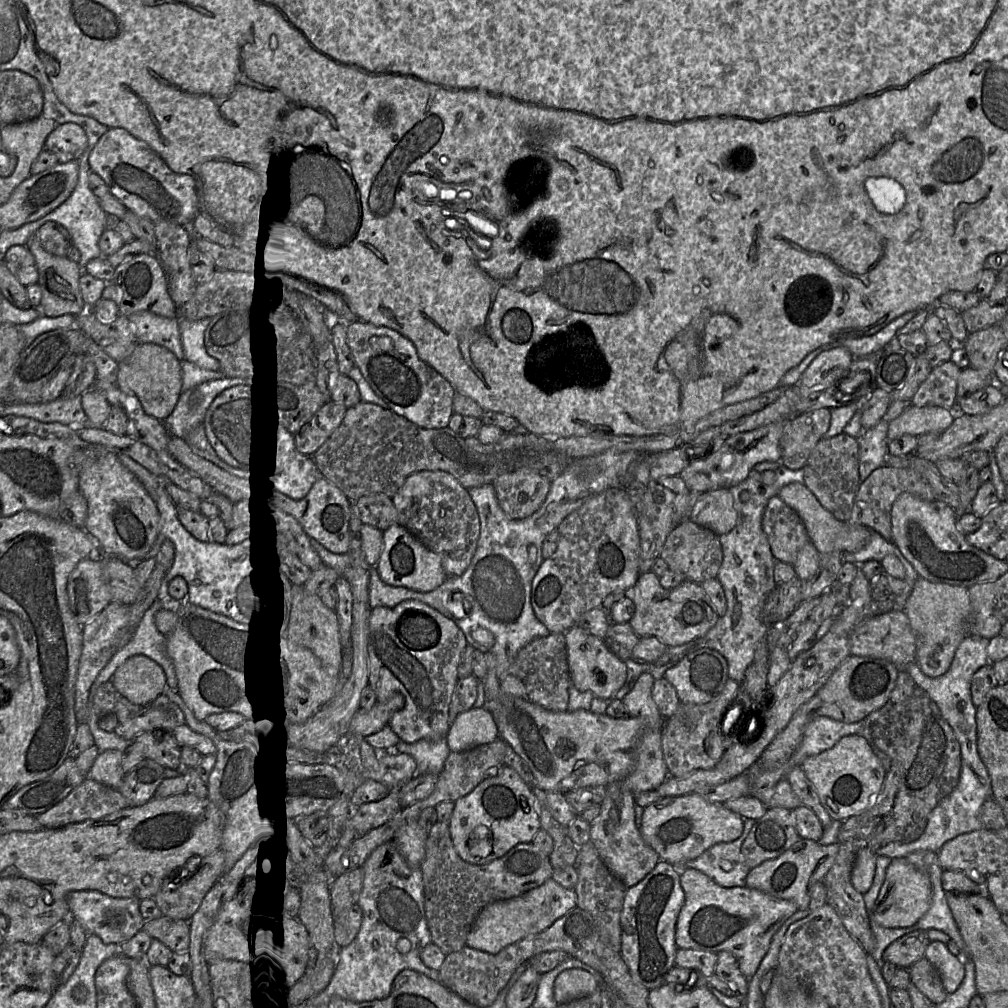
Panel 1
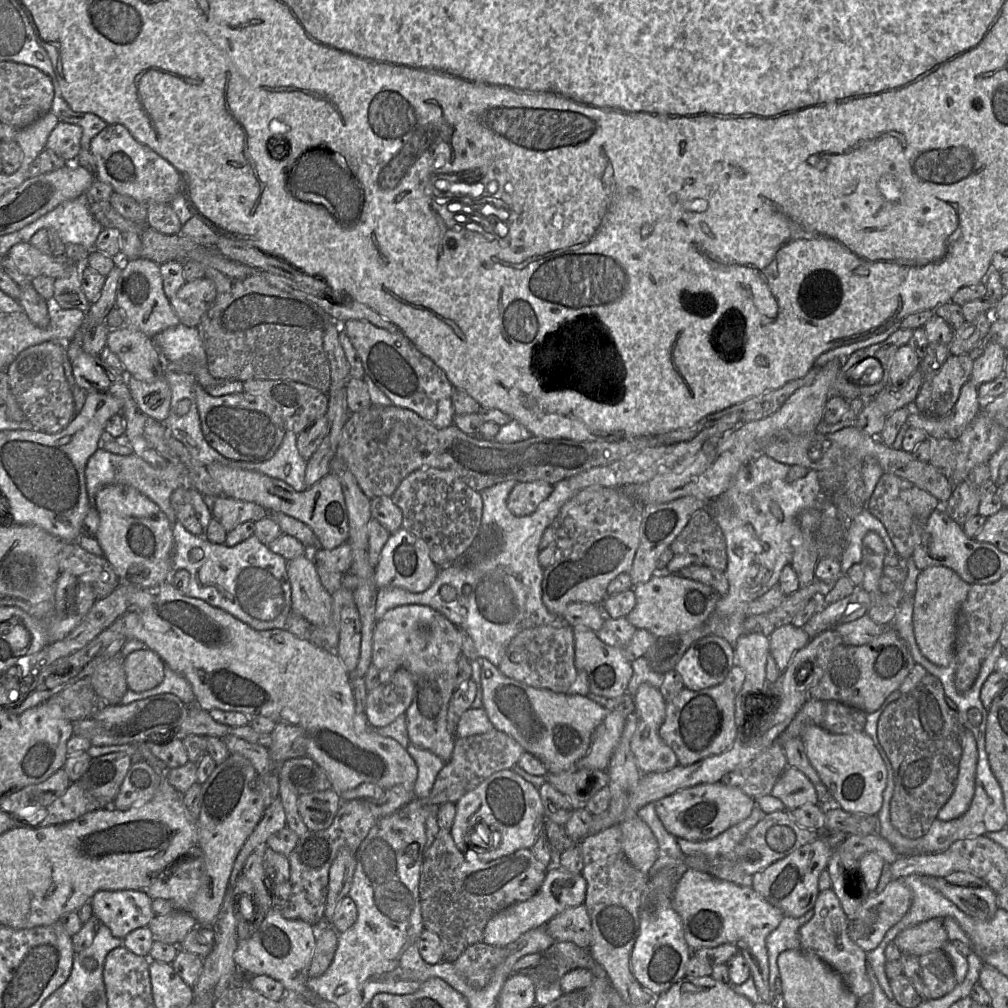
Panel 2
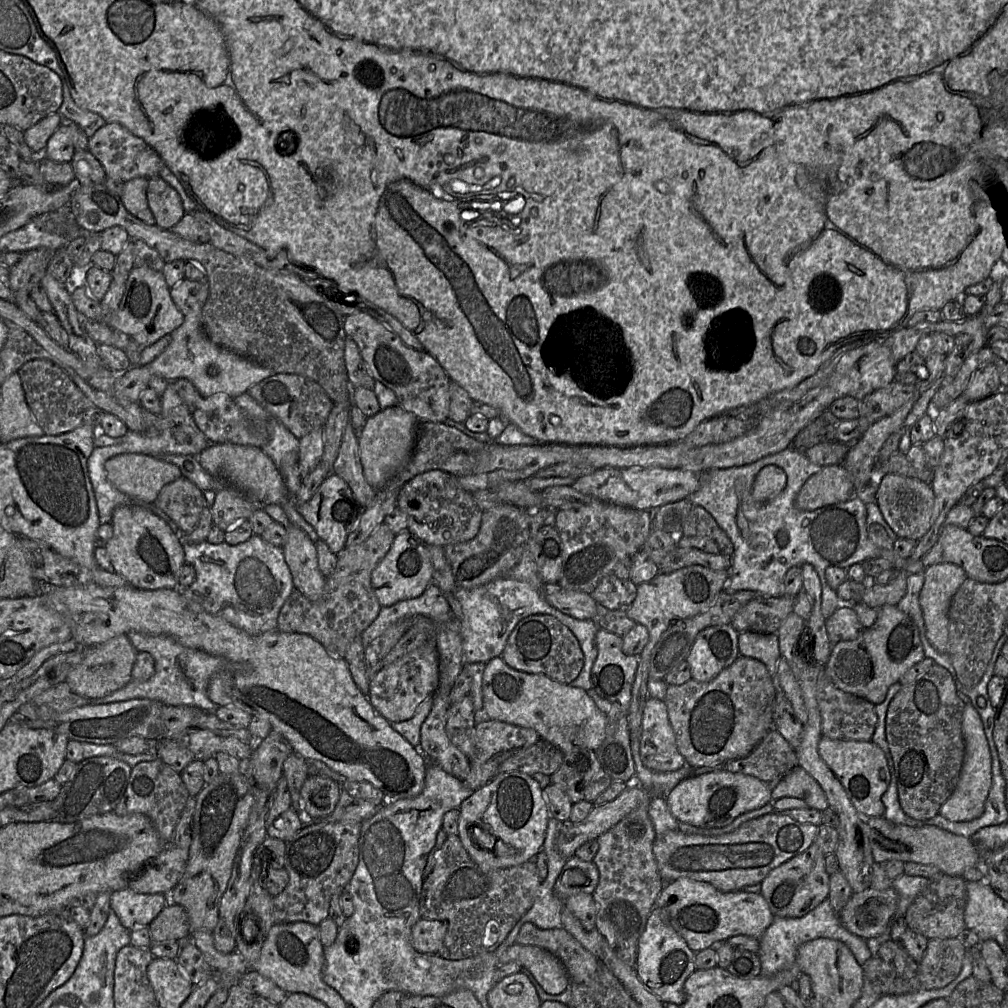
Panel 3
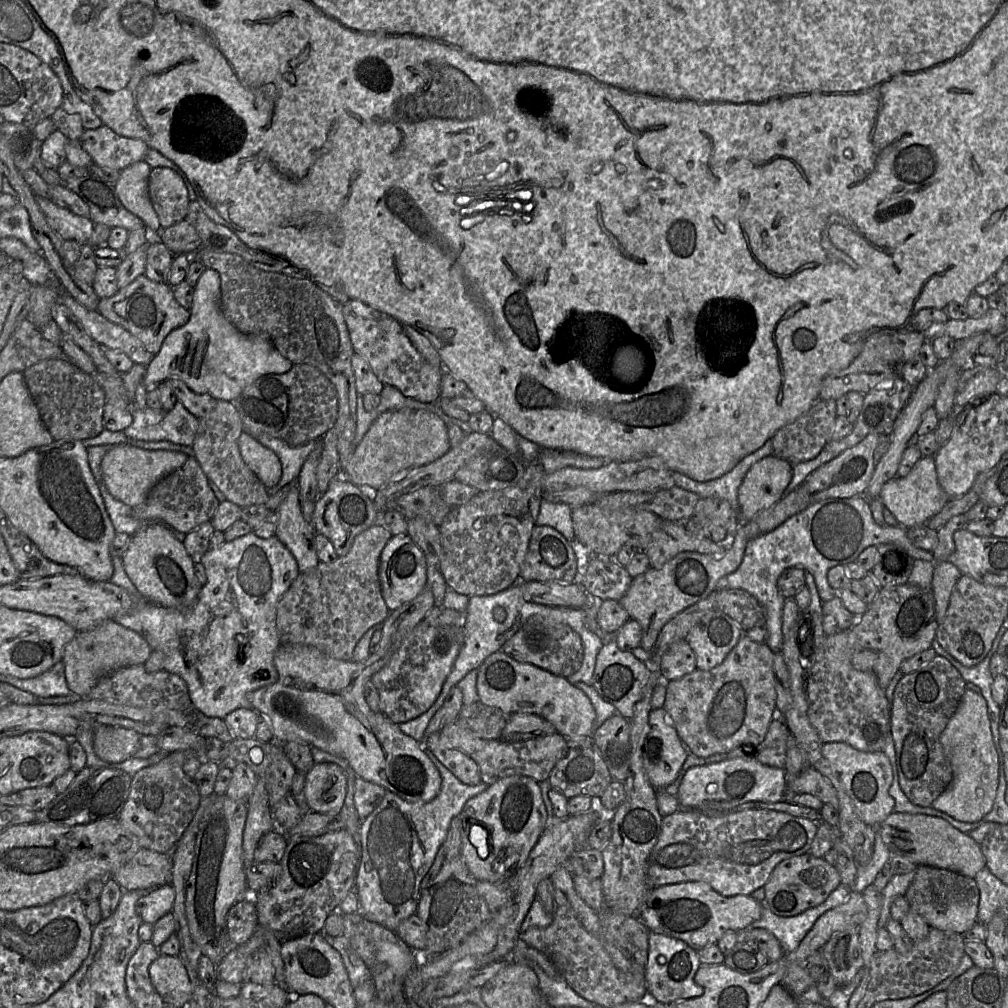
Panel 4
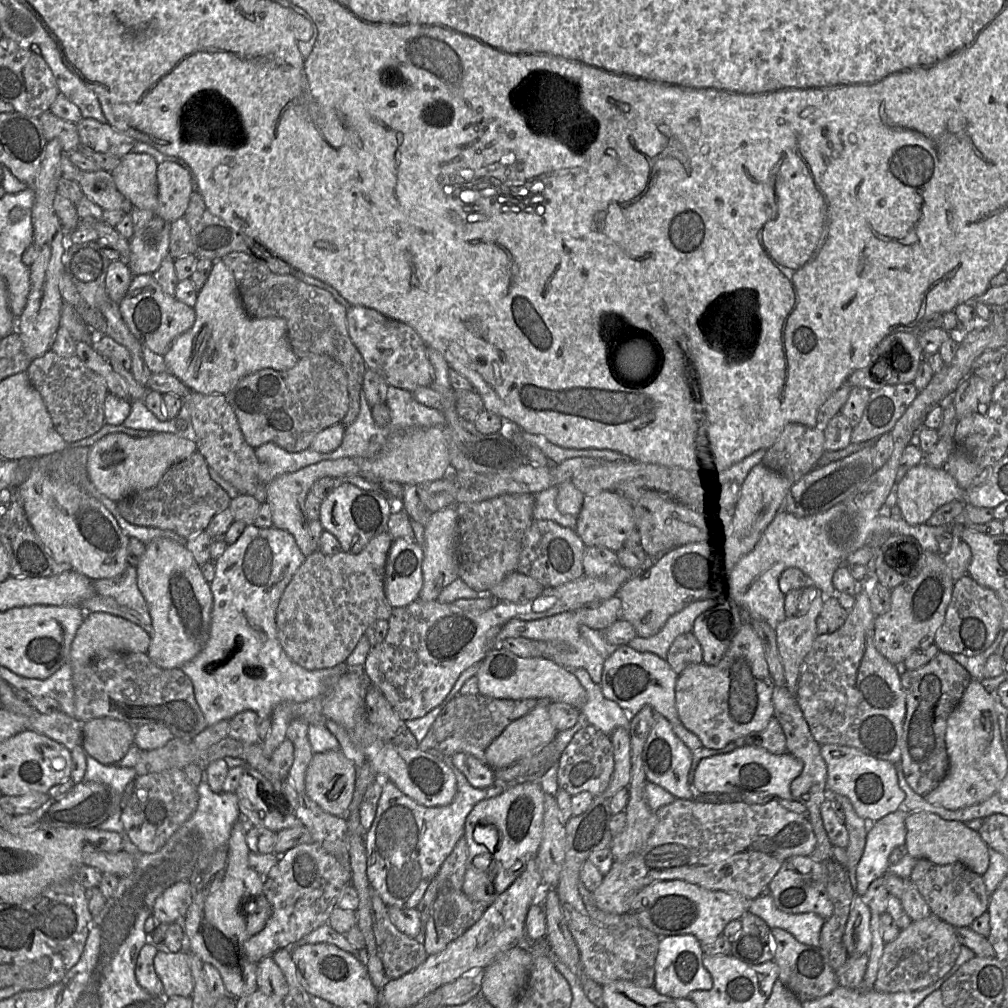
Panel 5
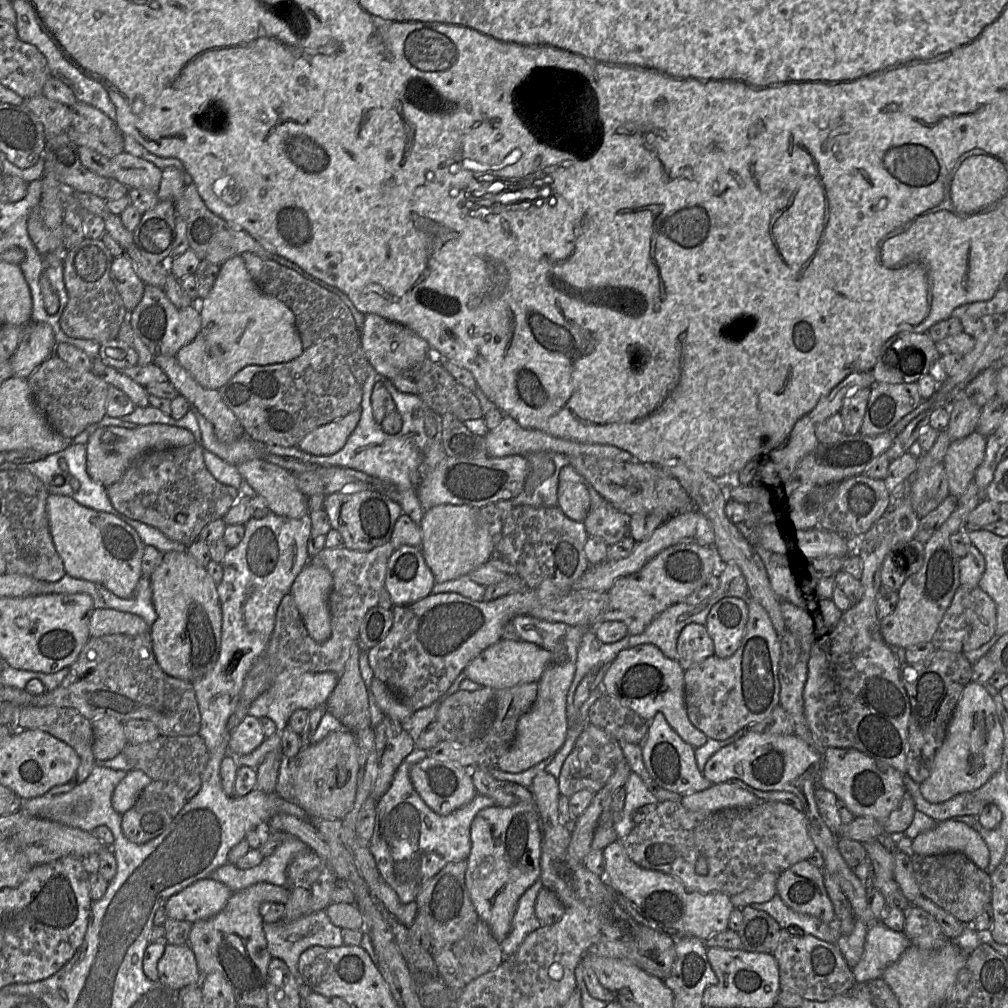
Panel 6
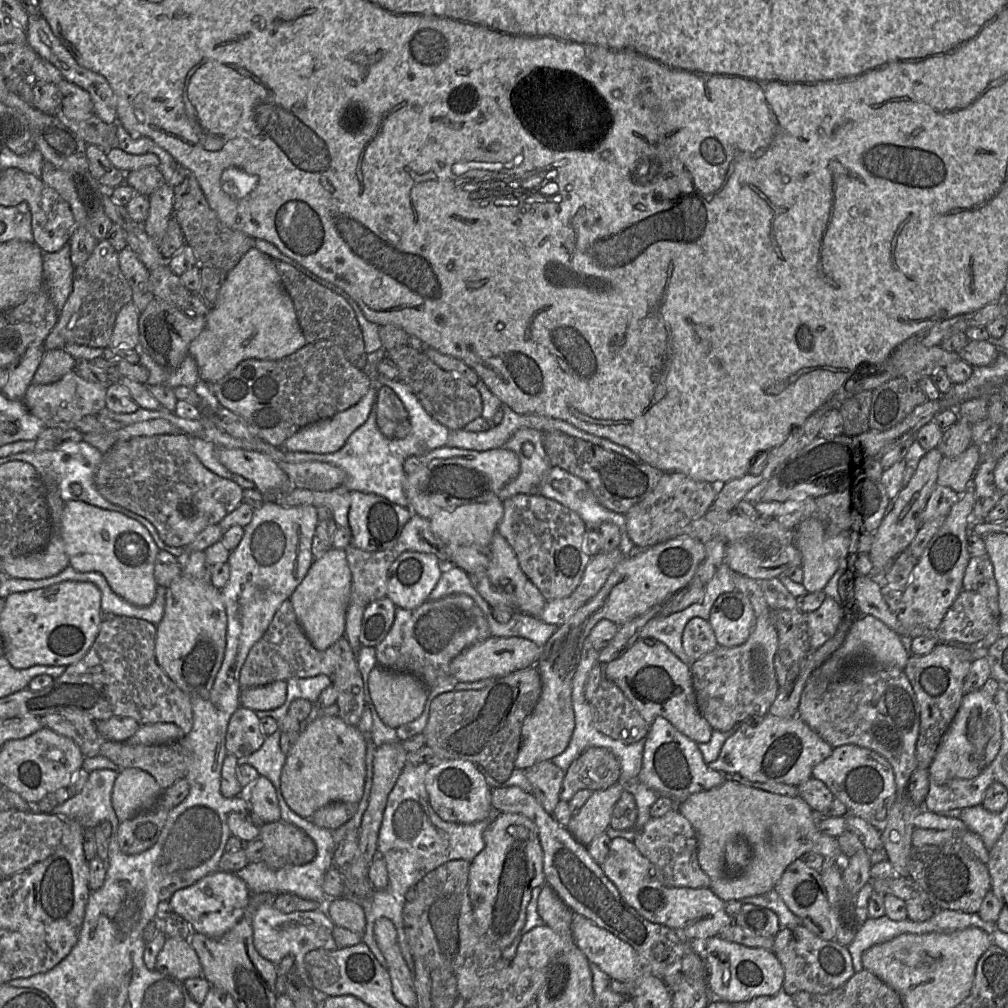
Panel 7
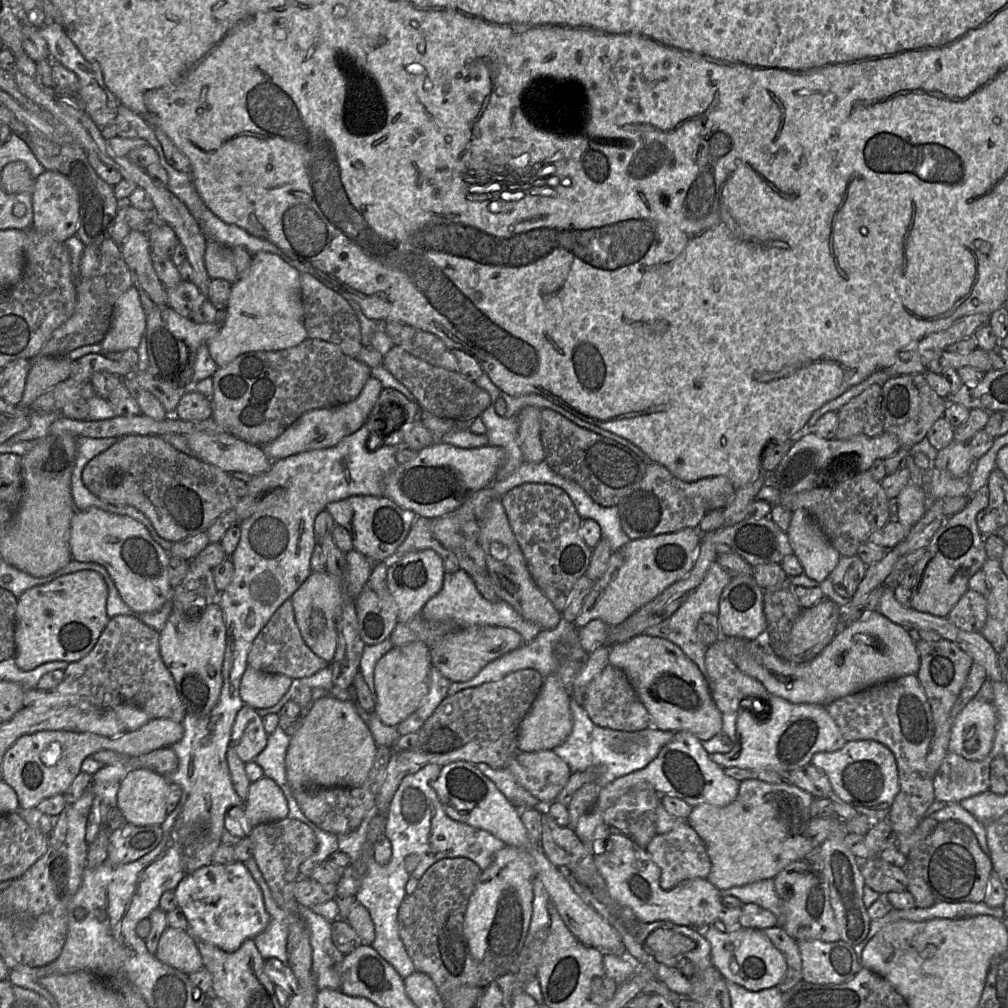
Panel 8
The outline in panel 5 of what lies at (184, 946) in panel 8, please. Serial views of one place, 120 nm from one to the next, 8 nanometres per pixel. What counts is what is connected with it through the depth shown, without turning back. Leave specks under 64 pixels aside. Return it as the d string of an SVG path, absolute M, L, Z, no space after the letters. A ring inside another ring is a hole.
M161 949L154 958L154 969L160 978L164 997L190 997L194 989L194 981L189 966L188 953L181 950L177 953Z

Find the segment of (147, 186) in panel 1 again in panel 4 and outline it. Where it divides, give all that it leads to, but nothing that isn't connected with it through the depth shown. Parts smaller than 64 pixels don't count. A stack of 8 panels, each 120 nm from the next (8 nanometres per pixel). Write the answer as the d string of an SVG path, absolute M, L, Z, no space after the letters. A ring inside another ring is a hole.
M105 125L84 130L80 142L94 164L120 171L144 160L149 149L144 141L123 137Z

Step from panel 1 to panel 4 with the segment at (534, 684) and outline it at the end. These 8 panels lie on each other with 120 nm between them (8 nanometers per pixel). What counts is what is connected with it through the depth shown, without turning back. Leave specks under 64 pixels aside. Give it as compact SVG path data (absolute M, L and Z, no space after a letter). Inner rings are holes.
M531 616L502 647L502 651L521 663L528 663L556 676L568 678L582 665L584 649L579 635L569 626L551 621L543 616Z

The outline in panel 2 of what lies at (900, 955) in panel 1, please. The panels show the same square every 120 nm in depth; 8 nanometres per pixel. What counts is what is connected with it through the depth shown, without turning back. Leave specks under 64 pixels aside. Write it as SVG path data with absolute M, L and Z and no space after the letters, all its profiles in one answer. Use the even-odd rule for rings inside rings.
M932 918L900 932L893 941L902 954L920 957L948 942L943 919Z

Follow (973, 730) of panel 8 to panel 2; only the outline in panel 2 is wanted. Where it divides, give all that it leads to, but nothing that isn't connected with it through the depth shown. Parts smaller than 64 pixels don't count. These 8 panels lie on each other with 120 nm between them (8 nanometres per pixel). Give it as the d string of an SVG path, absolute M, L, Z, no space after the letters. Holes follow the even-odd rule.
M964 729L963 750L954 790L948 801L941 807L936 818L948 821L964 814L975 792L975 775L978 761L977 743L973 733Z

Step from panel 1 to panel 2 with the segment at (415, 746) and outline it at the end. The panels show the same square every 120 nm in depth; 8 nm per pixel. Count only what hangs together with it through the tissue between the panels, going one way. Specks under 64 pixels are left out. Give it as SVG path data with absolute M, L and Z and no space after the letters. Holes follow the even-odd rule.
M411 743L406 747L406 750L418 767L417 779L414 785L415 798L427 797L445 762L429 750L417 748Z

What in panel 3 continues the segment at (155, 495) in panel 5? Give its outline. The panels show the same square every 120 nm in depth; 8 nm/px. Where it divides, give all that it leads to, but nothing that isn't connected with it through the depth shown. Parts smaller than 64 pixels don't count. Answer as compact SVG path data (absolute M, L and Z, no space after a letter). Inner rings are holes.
M183 476L164 485L153 503L157 508L166 513L176 524L180 532L184 534L193 531L199 521L203 508L207 506L203 491Z

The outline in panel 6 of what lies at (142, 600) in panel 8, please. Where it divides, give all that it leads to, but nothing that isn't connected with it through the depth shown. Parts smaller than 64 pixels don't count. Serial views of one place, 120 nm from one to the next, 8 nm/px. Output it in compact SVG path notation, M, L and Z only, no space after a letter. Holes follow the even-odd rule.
M49 494L46 513L53 544L66 574L96 582L119 598L131 597L141 577L145 544L138 533L118 517L85 507L73 498Z

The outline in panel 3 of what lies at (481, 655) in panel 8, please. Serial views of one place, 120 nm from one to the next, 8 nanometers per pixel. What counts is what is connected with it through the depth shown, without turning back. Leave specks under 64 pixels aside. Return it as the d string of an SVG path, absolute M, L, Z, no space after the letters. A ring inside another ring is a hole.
M495 657L485 664L482 678L483 710L492 720L520 727L532 728L543 739L569 754L583 748L596 751L606 736L607 714L603 713L582 688L554 681L542 674L530 674L509 667L501 657Z

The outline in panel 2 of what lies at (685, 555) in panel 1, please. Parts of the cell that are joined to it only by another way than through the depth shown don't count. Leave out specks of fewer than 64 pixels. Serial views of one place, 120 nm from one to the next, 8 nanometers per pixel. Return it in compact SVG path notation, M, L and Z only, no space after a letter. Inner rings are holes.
M706 508L699 509L688 521L681 533L671 543L669 548L672 550L674 555L694 555L701 560L701 564L724 571L727 566L727 552L726 542L722 534L721 528L718 526L714 518L711 516Z

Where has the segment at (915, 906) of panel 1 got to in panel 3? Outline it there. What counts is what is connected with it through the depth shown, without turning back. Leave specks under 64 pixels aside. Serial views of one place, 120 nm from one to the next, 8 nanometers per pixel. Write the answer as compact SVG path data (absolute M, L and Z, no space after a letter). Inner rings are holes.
M893 887L885 890L868 888L860 893L852 893L839 913L841 924L852 934L864 939L878 937L891 927L891 918L898 907L898 895Z

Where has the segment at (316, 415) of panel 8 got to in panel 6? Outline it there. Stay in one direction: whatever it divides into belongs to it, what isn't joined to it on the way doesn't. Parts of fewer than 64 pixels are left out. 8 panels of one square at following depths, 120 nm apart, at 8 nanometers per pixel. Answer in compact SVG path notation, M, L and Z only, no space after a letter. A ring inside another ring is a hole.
M361 408L346 416L319 426L308 433L297 447L312 455L333 455L346 443L361 417Z

